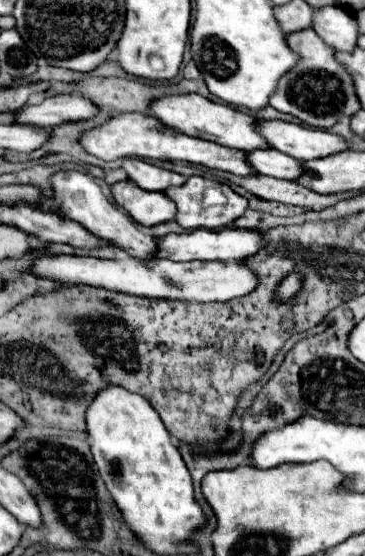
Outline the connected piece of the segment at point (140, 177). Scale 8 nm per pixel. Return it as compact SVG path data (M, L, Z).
M137 157L131 159L123 159L121 167L127 171L129 179L133 183L137 183L139 187L143 187L145 191L165 191L169 187L179 187L183 185L187 179L179 173L155 167L151 163L145 163Z

